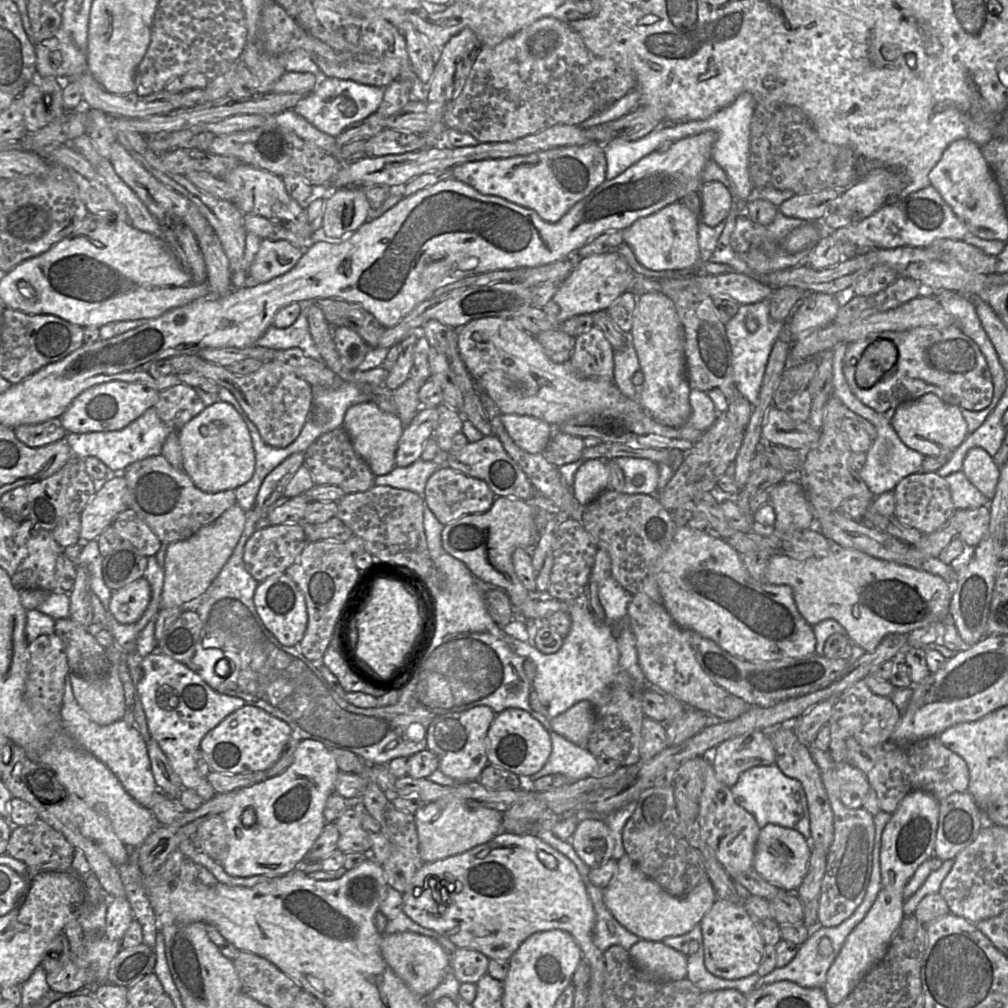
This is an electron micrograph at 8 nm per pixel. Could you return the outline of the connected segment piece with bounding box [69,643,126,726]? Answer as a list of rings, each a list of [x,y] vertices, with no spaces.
[[[113,643],[105,651],[110,662],[110,669],[105,676],[84,678],[69,673],[77,703],[93,722],[101,726],[122,719],[126,712],[124,687],[118,671],[123,650]]]

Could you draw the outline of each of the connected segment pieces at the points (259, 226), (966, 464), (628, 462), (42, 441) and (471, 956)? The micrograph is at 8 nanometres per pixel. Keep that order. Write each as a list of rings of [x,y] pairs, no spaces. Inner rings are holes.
[[[244,215],[244,225],[247,233],[256,234],[261,240],[286,240],[302,250],[306,247],[285,222],[267,219],[262,216]]]
[[[972,448],[964,459],[962,472],[988,500],[994,497],[1000,477],[1000,467],[985,449]]]
[[[619,457],[614,462],[623,471],[623,489],[620,493],[655,495],[659,479],[657,463],[642,458]]]
[[[53,418],[39,424],[20,425],[13,430],[17,439],[31,448],[60,441],[68,434],[60,418]]]
[[[457,947],[449,954],[451,954],[451,972],[460,983],[477,983],[488,973],[489,958],[477,950]]]

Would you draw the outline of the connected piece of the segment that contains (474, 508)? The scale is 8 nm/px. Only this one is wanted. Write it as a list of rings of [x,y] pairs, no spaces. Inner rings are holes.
[[[441,467],[430,476],[423,495],[425,504],[443,525],[465,515],[488,511],[495,498],[496,496],[484,481],[467,476],[449,467]]]

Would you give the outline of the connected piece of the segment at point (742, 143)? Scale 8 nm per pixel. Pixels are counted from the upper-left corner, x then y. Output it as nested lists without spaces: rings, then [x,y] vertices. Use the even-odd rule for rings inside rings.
[[[744,92],[731,104],[705,120],[674,123],[670,125],[670,128],[661,131],[663,142],[675,142],[705,131],[714,131],[717,134],[711,157],[726,171],[736,188],[736,200],[733,199],[732,208],[726,219],[735,219],[739,213],[745,213],[745,203],[754,189],[749,172],[749,155],[751,122],[755,104],[754,96],[749,92]]]

